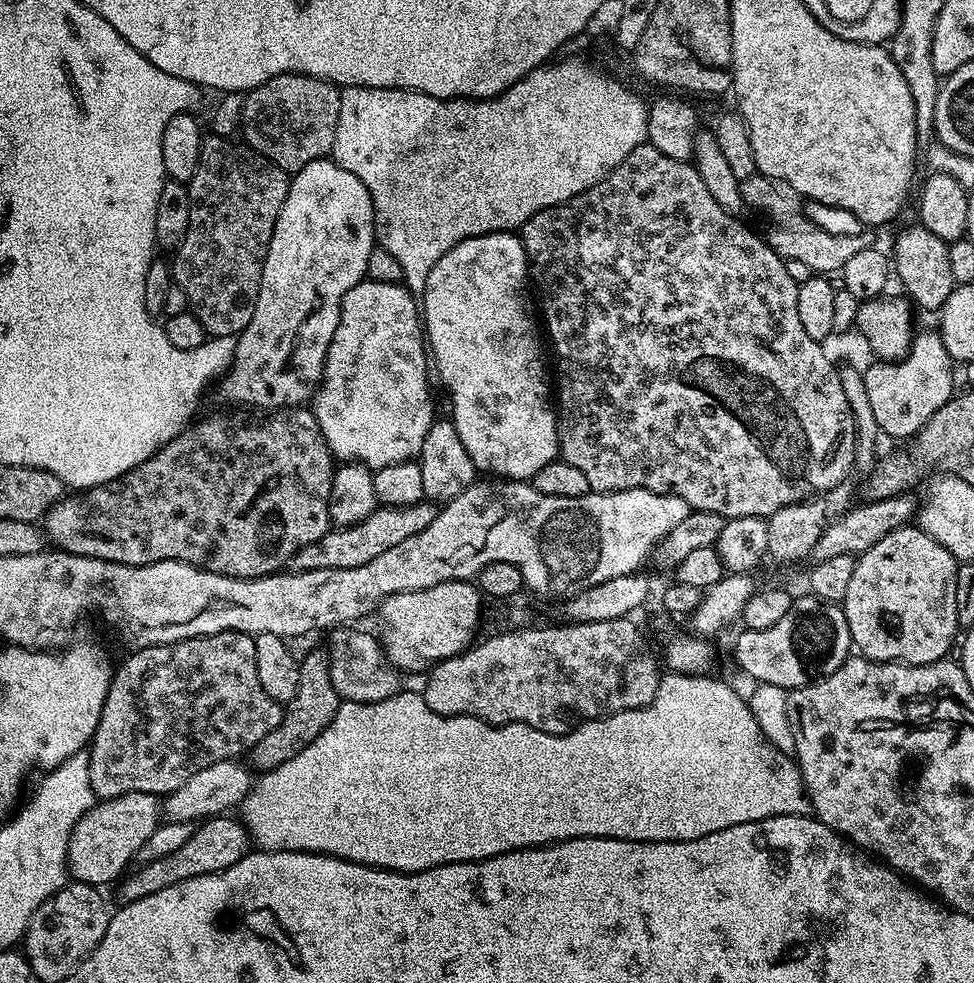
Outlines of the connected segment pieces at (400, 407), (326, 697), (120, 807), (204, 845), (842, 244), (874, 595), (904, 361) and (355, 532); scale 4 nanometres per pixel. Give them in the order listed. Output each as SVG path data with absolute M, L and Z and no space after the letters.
M365 278L355 284L344 296L340 326L328 347L324 375L310 404L333 457L340 462L365 464L373 470L416 460L434 419L428 368L430 372L430 356L426 351L426 333L417 297L403 283L374 282Z
M322 647L316 648L313 652L308 652L305 656L299 657L300 673L298 682L300 689L294 694L294 698L288 701L282 714L282 722L262 738L250 753L250 764L257 773L273 772L282 762L290 762L290 758L302 754L330 722L334 722L334 714L338 714L338 706L342 703L339 694L334 690L334 682L330 680L330 670L328 669L328 654Z
M131 792L93 805L74 826L68 843L68 870L77 881L103 886L119 881L136 859L136 851L162 823L162 804L154 794Z
M225 814L213 816L201 823L193 831L190 842L184 843L179 850L174 850L166 858L158 858L149 864L139 865L135 870L129 871L119 881L121 905L134 902L138 898L146 898L150 894L158 894L158 890L166 890L166 886L174 886L178 882L186 882L190 878L198 878L202 874L214 874L234 866L250 852L250 837L248 829L244 827L235 815Z
M759 174L741 180L740 189L745 205L749 209L761 212L768 219L768 232L766 239L768 245L784 260L797 259L806 262L814 274L839 273L858 254L858 250L873 247L874 240L868 236L855 236L852 232L831 232L820 224L815 224L804 213L805 205L795 190L782 180L775 180L769 176Z
M905 526L886 534L882 542L874 542L870 550L860 553L850 586L846 589L846 598L842 607L855 651L867 660L883 660L898 664L932 664L943 660L958 640L956 623L956 570L958 561L930 534L918 526Z
M939 331L913 335L912 345L900 360L873 362L863 369L866 394L874 410L874 422L887 436L915 437L920 427L954 395L952 367L954 361Z
M421 502L410 506L390 508L377 506L362 522L333 527L318 542L310 542L310 546L302 546L298 554L294 554L290 565L293 572L309 572L310 570L350 570L354 566L366 566L366 562L374 562L378 554L386 554L394 546L406 542L406 538L414 538L414 534L422 534L430 522L434 522L437 505L432 502Z

